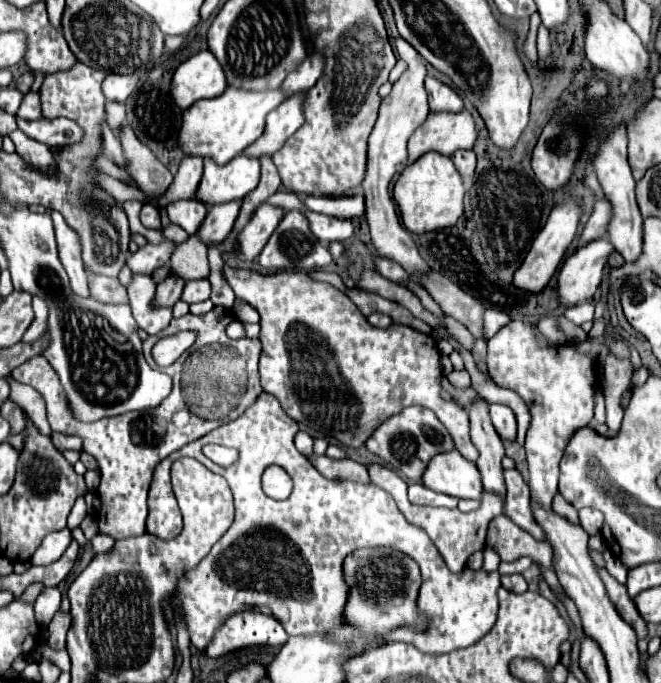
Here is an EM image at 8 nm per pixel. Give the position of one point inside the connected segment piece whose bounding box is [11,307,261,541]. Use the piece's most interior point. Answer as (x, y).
(127, 447)

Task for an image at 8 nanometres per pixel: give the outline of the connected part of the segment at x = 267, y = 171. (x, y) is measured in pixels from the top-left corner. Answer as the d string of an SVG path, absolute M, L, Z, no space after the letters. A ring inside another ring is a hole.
M263 155L261 157L261 181L259 185L243 199L241 203L241 211L239 217L235 221L235 227L231 233L237 233L237 229L241 229L241 225L245 225L245 221L249 221L249 213L253 213L253 209L257 209L269 195L273 195L281 185L279 173L271 161L271 155Z

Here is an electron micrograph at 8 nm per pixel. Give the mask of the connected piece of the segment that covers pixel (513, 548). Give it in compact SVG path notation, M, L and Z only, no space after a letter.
M497 515L491 519L487 529L487 547L491 547L501 557L501 561L507 563L527 555L533 557L533 561L539 565L551 567L553 549L549 549L549 545L535 545L535 539L509 517Z

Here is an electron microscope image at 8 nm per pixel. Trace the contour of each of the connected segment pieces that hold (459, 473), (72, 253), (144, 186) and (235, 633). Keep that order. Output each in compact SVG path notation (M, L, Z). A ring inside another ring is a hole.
M459 451L441 453L425 469L423 483L437 491L457 499L481 499L483 483L475 463L467 461Z
M57 211L51 213L55 237L57 237L58 255L69 277L70 287L74 294L81 297L89 297L89 285L87 285L87 273L83 269L81 257L81 245L77 243L77 235L65 219Z
M125 127L125 133L121 133L121 143L125 157L129 159L127 171L141 191L153 195L165 191L173 183L173 175L169 173L169 169L151 153L151 149L147 149L137 139L131 127Z
M241 611L231 615L215 633L207 647L209 657L219 657L235 649L267 645L279 649L287 641L287 633L281 623L259 611Z

